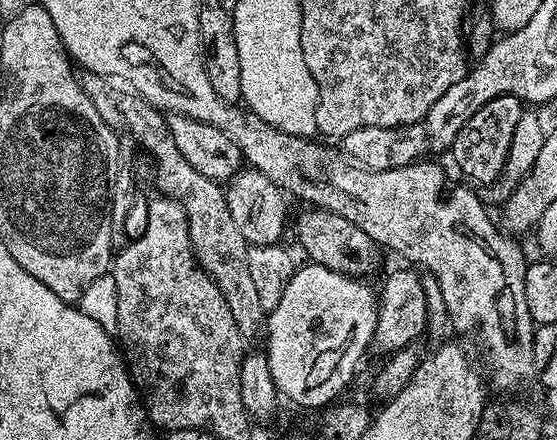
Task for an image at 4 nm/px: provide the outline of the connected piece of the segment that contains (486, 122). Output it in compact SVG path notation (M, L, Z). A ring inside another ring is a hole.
M513 95L494 97L489 99L489 103L485 103L485 107L481 107L481 111L477 111L477 115L473 115L473 119L469 119L469 123L465 123L465 127L461 127L461 131L457 131L457 139L453 139L449 156L455 160L456 167L468 177L464 177L468 182L488 187L502 175L513 133L524 110L524 102L518 101Z

